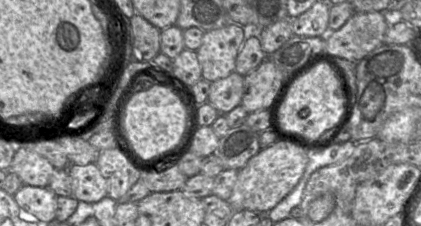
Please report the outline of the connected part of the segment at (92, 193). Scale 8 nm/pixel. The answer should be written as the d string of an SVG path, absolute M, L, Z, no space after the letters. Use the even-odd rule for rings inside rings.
M96 163L71 164L68 168L72 195L78 201L95 203L108 196L107 181Z

